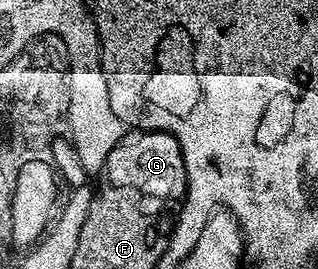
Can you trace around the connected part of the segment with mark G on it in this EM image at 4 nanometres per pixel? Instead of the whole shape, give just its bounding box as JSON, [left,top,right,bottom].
[102,129,187,201]

